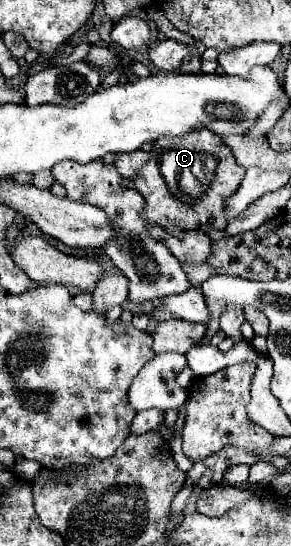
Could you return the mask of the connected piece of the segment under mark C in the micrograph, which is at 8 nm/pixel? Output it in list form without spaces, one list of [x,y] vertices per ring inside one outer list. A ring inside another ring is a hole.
[[[202,128],[180,138],[156,140],[150,160],[132,180],[132,188],[136,188],[146,200],[144,218],[166,232],[210,232],[226,228],[224,200],[234,194],[242,176],[244,168],[234,160],[230,146],[214,132]]]

